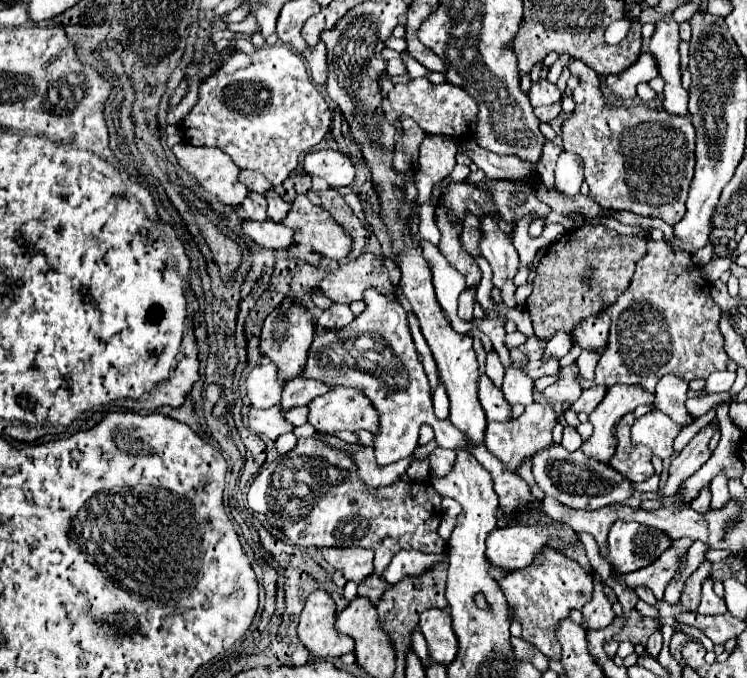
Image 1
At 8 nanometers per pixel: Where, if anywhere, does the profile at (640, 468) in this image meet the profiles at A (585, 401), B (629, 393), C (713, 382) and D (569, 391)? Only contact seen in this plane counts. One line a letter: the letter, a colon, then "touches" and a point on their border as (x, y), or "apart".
A: apart
B: touches (616, 436)
C: apart
D: apart

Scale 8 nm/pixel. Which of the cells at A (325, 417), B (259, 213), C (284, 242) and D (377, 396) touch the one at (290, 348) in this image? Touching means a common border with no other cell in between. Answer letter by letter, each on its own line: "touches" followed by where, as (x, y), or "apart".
A: apart
B: apart
C: apart
D: touches (308, 350)

